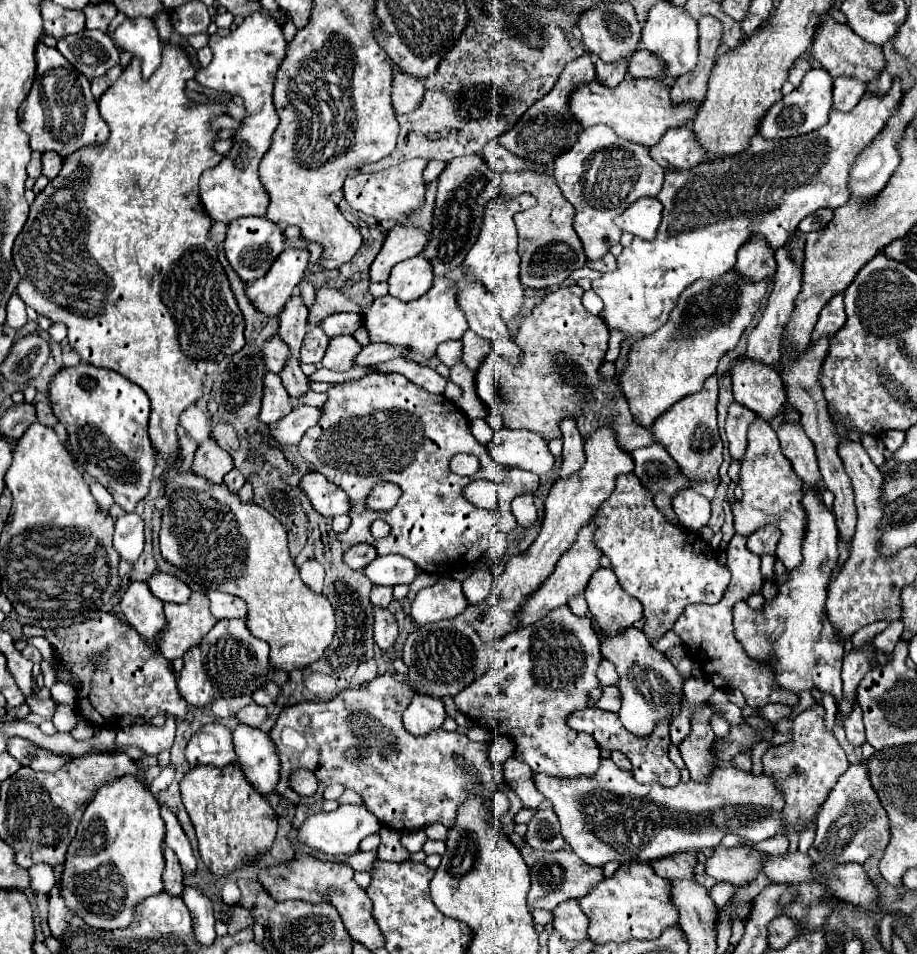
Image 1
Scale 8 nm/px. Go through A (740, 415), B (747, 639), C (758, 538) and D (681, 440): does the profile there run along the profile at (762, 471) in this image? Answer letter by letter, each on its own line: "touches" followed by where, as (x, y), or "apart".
A: touches (746, 438)
B: touches (803, 534)
C: touches (778, 532)
D: apart

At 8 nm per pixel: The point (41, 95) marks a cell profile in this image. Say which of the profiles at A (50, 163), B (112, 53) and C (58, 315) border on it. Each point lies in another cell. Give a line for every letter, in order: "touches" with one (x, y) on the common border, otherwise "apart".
A: touches (54, 152)
B: touches (71, 64)
C: touches (102, 143)

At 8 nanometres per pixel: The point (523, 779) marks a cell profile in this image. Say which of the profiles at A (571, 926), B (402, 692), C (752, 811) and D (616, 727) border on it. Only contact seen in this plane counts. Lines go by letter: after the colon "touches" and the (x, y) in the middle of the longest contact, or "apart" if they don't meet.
A: apart
B: touches (510, 789)
C: touches (537, 788)
D: apart

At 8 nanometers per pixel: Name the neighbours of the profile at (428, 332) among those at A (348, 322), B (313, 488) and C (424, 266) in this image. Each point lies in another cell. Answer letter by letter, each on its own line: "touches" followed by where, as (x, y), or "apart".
A: touches (361, 319)
B: apart
C: touches (414, 299)

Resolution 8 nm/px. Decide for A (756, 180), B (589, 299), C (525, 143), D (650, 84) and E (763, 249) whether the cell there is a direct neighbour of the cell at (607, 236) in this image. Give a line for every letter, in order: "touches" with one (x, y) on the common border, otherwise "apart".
A: touches (662, 183)
B: apart
C: touches (569, 148)
D: touches (617, 134)
E: apart

